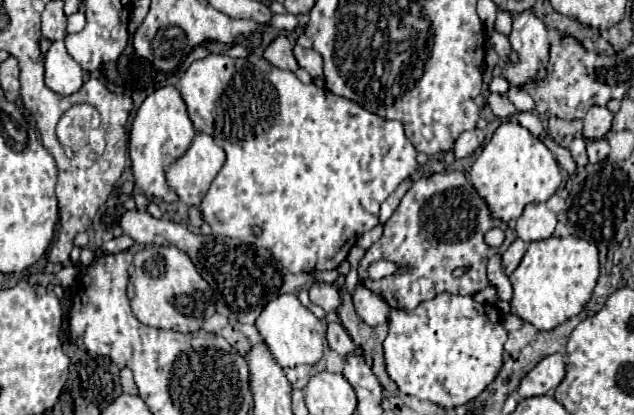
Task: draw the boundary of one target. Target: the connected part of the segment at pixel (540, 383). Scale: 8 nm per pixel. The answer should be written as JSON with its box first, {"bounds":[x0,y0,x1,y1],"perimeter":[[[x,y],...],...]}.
{"bounds":[518,353,566,399],"perimeter":[[[560,353],[544,357],[520,383],[518,393],[522,399],[546,395],[560,385],[566,377],[566,359]]]}

